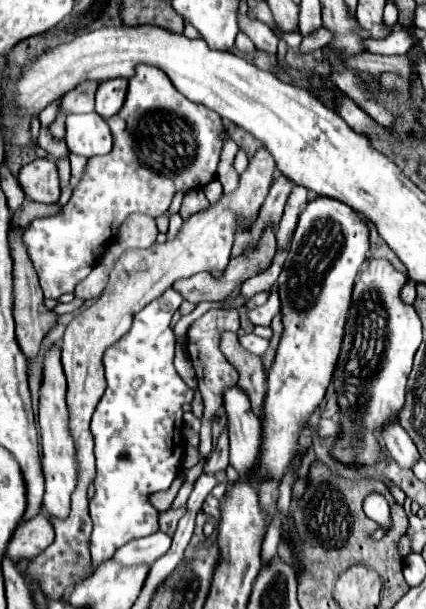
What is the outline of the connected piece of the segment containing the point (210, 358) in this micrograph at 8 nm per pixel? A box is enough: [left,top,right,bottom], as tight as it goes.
[187,308,240,420]

